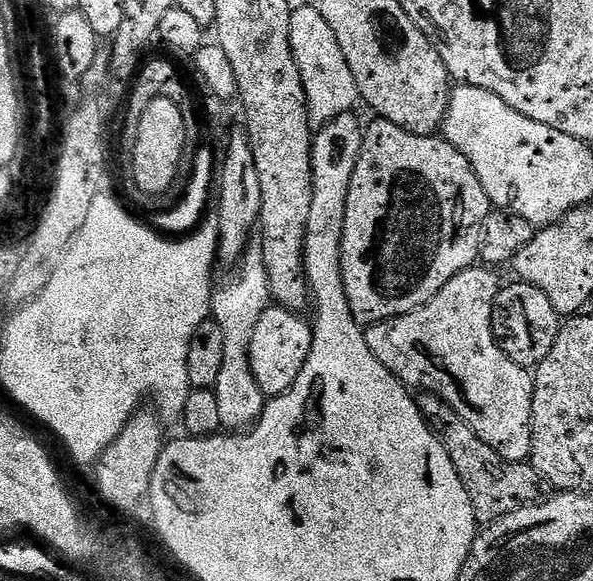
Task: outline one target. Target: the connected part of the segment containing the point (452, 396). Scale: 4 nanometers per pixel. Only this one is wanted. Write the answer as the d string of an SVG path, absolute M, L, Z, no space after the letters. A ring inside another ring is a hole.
M485 265L467 268L451 277L430 303L396 319L368 324L364 328L365 340L367 349L371 349L381 364L406 387L427 386L429 375L435 382L442 383L449 406L456 409L458 417L469 424L484 443L491 445L499 457L523 463L533 454L533 375L526 368L515 365L515 361L499 349L493 336L493 302L499 290L497 275L493 271L496 270Z

